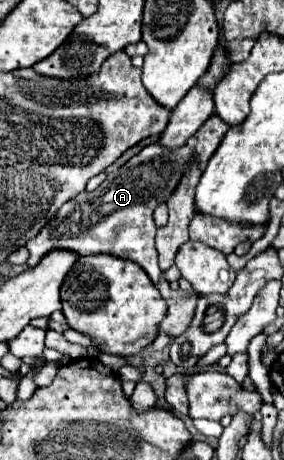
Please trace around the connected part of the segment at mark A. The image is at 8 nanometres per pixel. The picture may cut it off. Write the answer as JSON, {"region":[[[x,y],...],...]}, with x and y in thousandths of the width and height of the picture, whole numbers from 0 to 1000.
{"region":[[[750,248],[623,330],[574,330],[560,313],[504,317],[489,335],[454,343],[412,374],[384,378],[342,413],[285,417],[208,452],[201,470],[116,522],[102,522],[95,583],[123,583],[144,557],[187,539],[243,539],[257,548],[285,548],[285,557],[384,552],[461,565],[532,600],[539,617],[553,617],[567,587],[546,543],[553,491],[539,483],[539,457],[560,439],[581,439],[602,426],[623,391],[651,378],[651,348],[673,330],[694,330],[701,361],[722,365],[722,348],[736,348],[750,322],[764,322],[799,283],[806,270]]]}

